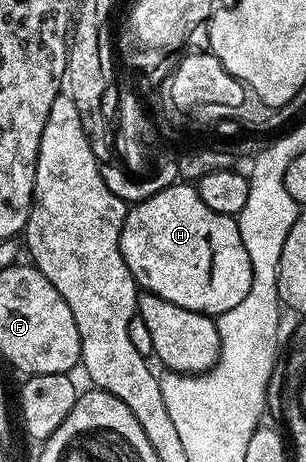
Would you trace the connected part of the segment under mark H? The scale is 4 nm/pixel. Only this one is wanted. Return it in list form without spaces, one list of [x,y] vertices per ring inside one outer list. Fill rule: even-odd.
[[[170,183],[164,189],[159,189],[157,193],[147,197],[145,201],[135,202],[128,210],[124,226],[120,232],[120,250],[124,256],[126,267],[130,267],[137,286],[141,290],[158,295],[170,303],[178,303],[178,307],[186,307],[186,311],[198,311],[209,315],[225,313],[230,311],[230,307],[238,307],[238,303],[242,303],[242,299],[246,299],[246,295],[252,286],[250,255],[246,255],[246,247],[242,247],[242,235],[238,231],[236,217],[222,215],[218,211],[213,211],[210,207],[206,207],[206,203],[202,203],[202,195],[198,195],[195,184],[192,183]]]

